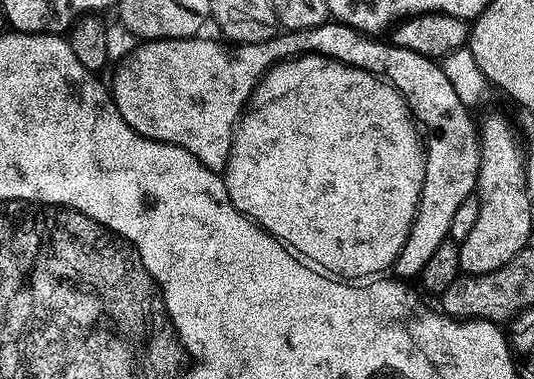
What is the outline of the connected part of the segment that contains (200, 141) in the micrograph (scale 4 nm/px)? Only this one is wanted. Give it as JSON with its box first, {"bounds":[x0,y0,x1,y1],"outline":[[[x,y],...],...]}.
{"bounds":[111,20,481,278],"outline":[[[327,20],[319,27],[310,29],[291,29],[280,32],[276,37],[260,41],[259,43],[222,43],[220,40],[212,41],[206,35],[195,37],[180,37],[179,39],[163,39],[162,41],[142,40],[137,48],[116,66],[117,74],[113,77],[111,92],[113,102],[127,119],[127,123],[139,135],[143,135],[152,141],[167,143],[175,147],[183,147],[183,151],[191,151],[203,167],[211,171],[221,173],[227,167],[227,159],[231,155],[233,136],[237,130],[237,123],[241,120],[253,93],[257,89],[261,78],[275,65],[282,65],[285,61],[293,61],[296,57],[307,57],[310,53],[320,57],[330,57],[339,63],[347,63],[351,67],[359,67],[363,71],[373,73],[387,81],[403,95],[403,99],[409,105],[409,110],[420,128],[427,134],[425,145],[425,178],[423,179],[423,191],[419,199],[419,207],[415,219],[411,223],[411,231],[407,235],[407,243],[399,251],[399,255],[393,260],[391,269],[398,278],[420,278],[423,266],[427,259],[443,243],[451,231],[451,219],[459,208],[463,199],[474,196],[477,187],[477,176],[481,166],[481,139],[479,125],[473,122],[474,114],[455,95],[447,75],[443,75],[440,64],[432,57],[424,57],[407,47],[399,47],[388,40],[380,41],[377,35],[361,33],[341,21]]]}

